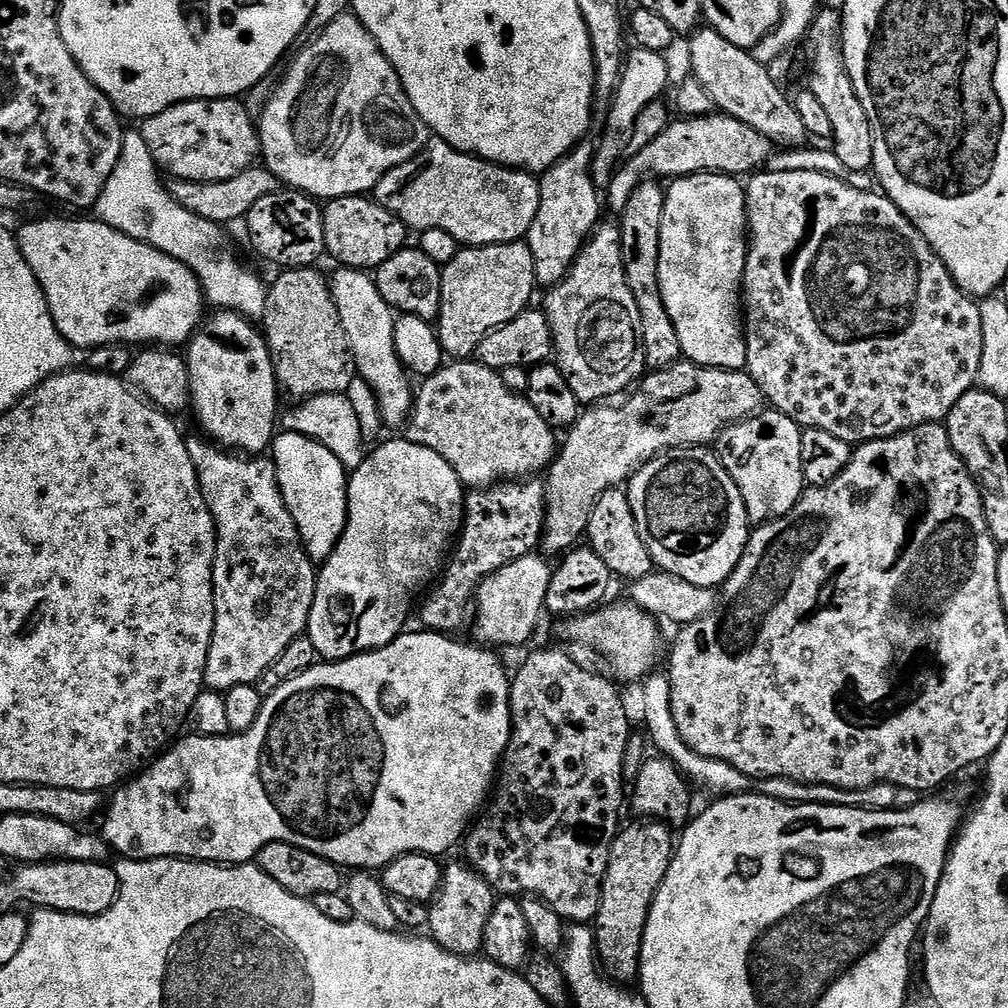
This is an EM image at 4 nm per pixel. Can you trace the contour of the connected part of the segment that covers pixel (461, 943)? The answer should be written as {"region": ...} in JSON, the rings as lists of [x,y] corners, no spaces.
{"region":[[[467,863],[452,864],[443,869],[440,885],[428,904],[428,923],[426,925],[431,939],[448,952],[469,958],[475,957],[484,947],[484,927],[496,905],[498,896],[492,887],[469,868]]]}

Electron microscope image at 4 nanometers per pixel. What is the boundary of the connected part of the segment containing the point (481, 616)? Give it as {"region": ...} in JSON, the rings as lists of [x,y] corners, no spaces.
{"region":[[[529,554],[502,566],[482,581],[474,593],[474,616],[476,625],[472,628],[471,639],[480,646],[505,644],[512,648],[524,644],[536,632],[536,623],[544,608],[546,590],[550,590],[550,578],[554,568],[543,560],[543,555]]]}

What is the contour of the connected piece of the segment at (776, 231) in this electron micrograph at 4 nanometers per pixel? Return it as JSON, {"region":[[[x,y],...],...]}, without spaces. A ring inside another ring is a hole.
{"region":[[[814,170],[757,171],[747,177],[744,198],[748,207],[746,232],[750,237],[742,285],[742,308],[746,313],[746,371],[754,382],[758,382],[765,401],[775,411],[794,418],[801,429],[826,430],[826,434],[834,434],[834,438],[842,438],[842,442],[853,446],[865,444],[867,440],[896,436],[922,424],[947,421],[954,402],[974,387],[980,374],[984,345],[982,314],[979,303],[954,282],[938,254],[934,254],[930,242],[922,238],[919,230],[904,217],[900,207],[887,194],[858,190],[830,174]]]}

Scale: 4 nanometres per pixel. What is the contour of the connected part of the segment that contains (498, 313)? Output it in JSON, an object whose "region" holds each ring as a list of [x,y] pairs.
{"region":[[[527,243],[495,244],[485,248],[461,247],[449,264],[443,265],[440,318],[435,321],[436,337],[445,357],[464,362],[475,357],[478,342],[498,326],[518,318],[538,291],[534,258]]]}

